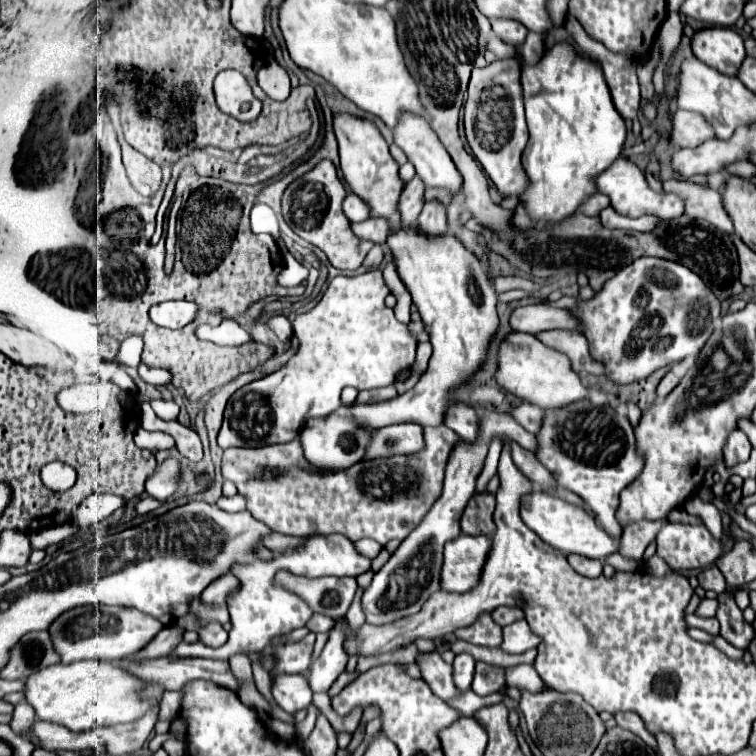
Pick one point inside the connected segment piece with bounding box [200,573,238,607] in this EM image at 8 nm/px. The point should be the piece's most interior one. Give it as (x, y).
(214, 595)

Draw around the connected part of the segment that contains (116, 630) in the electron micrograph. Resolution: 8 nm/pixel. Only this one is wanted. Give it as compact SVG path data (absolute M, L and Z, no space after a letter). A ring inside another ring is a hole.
M76 607L66 613L62 613L52 625L50 625L50 637L54 643L54 649L60 653L62 663L74 663L80 659L124 659L134 653L138 653L142 647L146 647L154 635L164 625L158 623L158 619L144 615L138 609L130 607Z

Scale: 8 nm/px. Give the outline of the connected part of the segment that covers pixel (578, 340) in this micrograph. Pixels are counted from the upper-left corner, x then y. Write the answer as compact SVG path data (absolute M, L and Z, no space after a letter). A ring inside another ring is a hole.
M540 331L534 337L540 339L542 343L546 343L546 347L568 355L574 371L604 375L602 363L596 363L590 357L588 341L582 339L582 335L578 331Z

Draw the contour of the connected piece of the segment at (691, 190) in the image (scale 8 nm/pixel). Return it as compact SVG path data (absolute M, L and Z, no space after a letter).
M668 179L662 183L666 193L674 193L684 199L684 213L694 219L706 219L720 231L734 233L732 221L722 207L720 193L690 179Z

